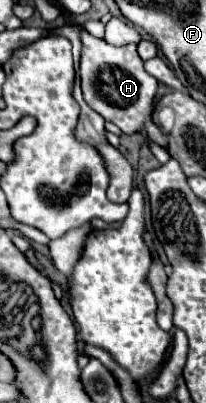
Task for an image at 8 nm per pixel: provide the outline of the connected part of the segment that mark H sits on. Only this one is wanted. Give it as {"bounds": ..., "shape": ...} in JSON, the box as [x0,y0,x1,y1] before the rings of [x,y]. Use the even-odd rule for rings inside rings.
{"bounds":[80,30,166,148],"shape":[[[82,30],[82,46],[84,46],[80,60],[82,94],[90,108],[94,108],[106,120],[114,122],[126,134],[134,134],[146,128],[146,136],[166,148],[166,138],[152,124],[152,108],[158,90],[158,80],[144,70],[144,62],[136,52],[136,44],[114,48],[112,44],[98,40],[90,36],[86,30]]]}

